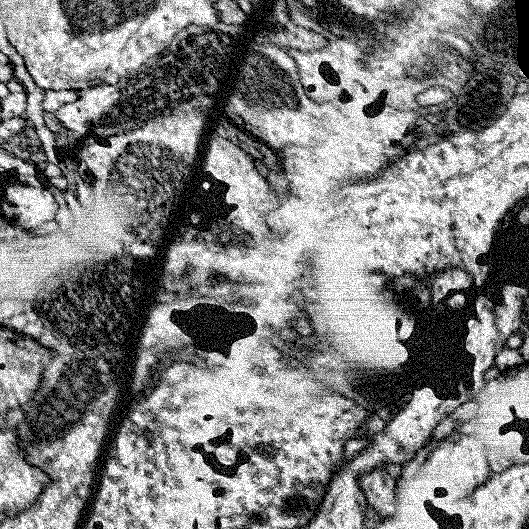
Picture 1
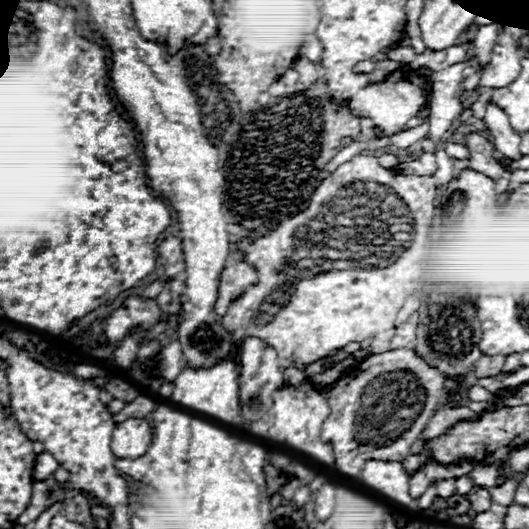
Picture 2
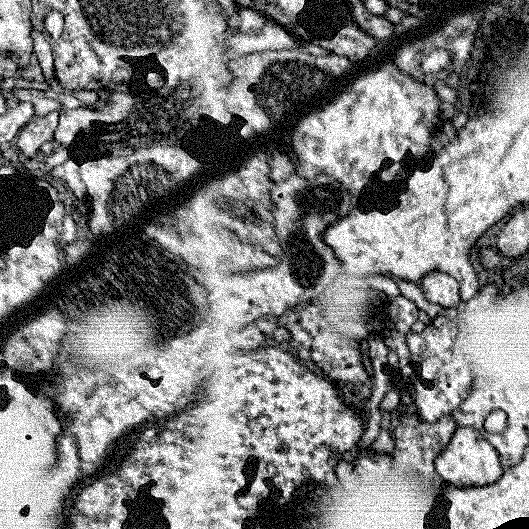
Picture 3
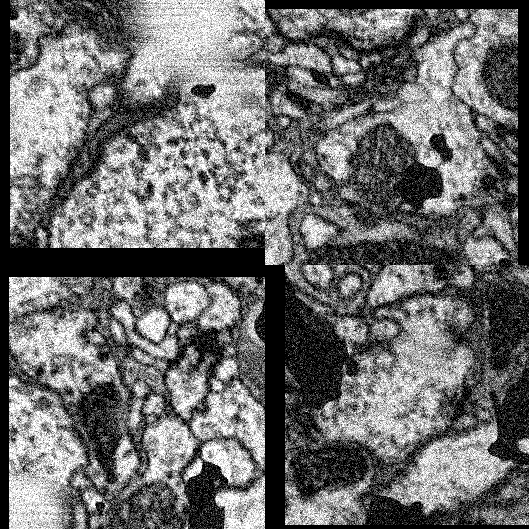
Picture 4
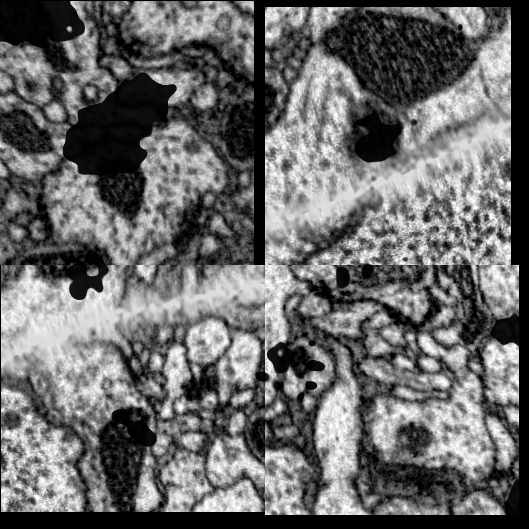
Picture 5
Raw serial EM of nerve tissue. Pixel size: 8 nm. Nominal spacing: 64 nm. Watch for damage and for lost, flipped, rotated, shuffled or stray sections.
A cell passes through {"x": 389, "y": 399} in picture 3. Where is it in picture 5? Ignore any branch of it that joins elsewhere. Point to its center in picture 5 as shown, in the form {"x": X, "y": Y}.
{"x": 191, "y": 441}

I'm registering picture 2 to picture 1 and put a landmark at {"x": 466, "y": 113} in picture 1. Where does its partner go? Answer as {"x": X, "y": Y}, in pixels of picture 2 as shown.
{"x": 286, "y": 528}

